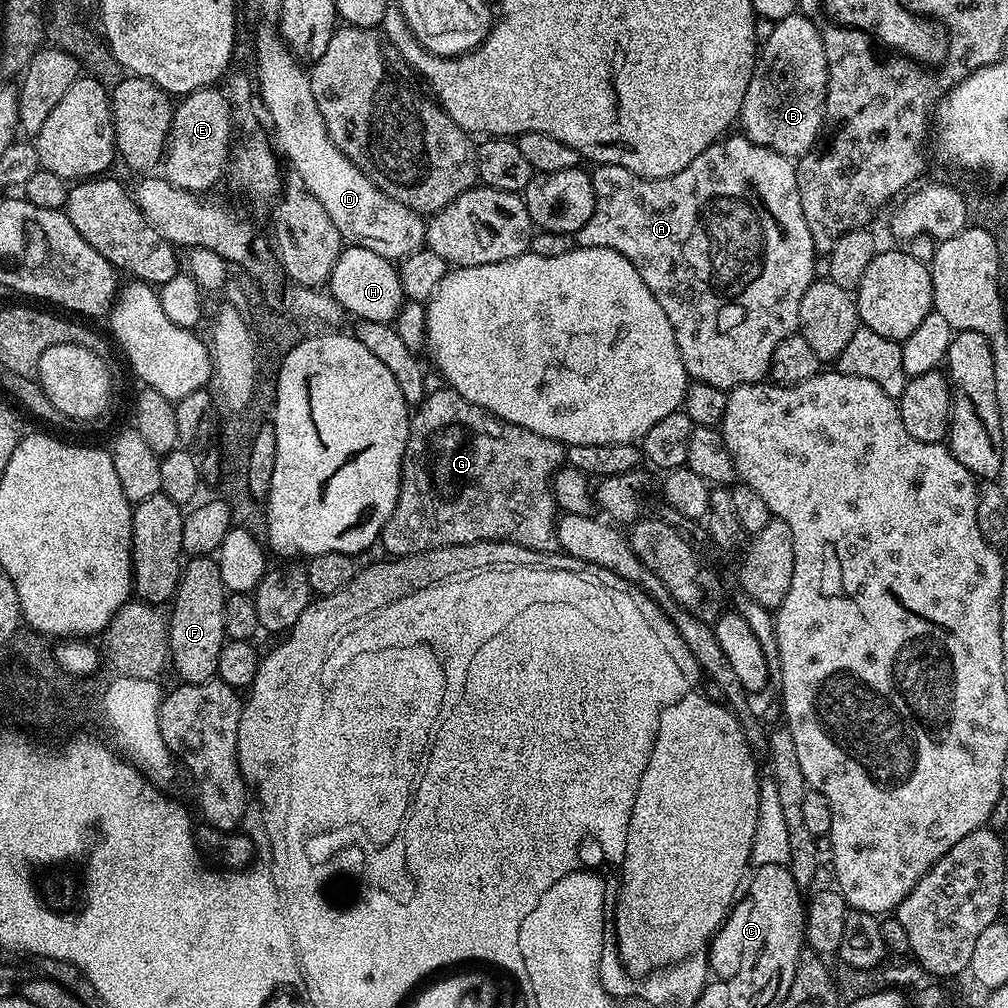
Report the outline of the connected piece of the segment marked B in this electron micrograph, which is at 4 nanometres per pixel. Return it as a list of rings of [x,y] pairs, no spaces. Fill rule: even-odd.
[[[802,14],[787,16],[776,21],[774,34],[762,46],[762,55],[757,59],[756,69],[752,71],[750,86],[738,121],[743,135],[756,144],[766,146],[783,156],[799,158],[816,147],[824,131],[824,103],[828,89],[828,63],[826,50],[822,46],[820,32],[812,20]]]

